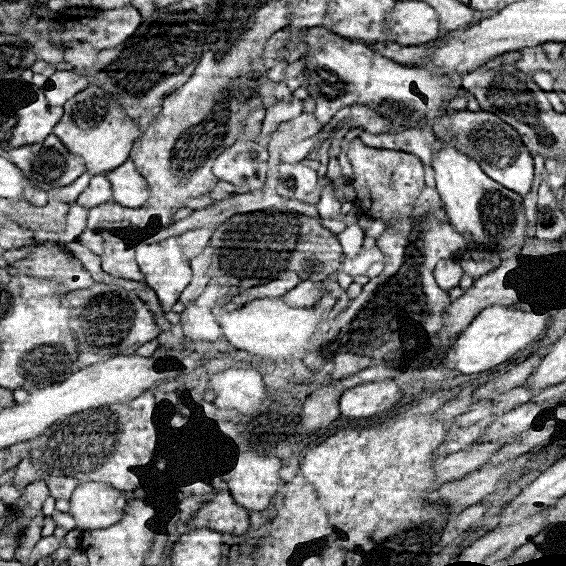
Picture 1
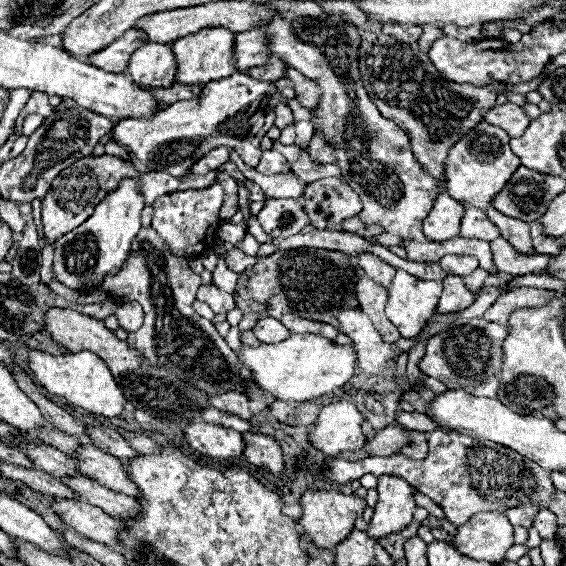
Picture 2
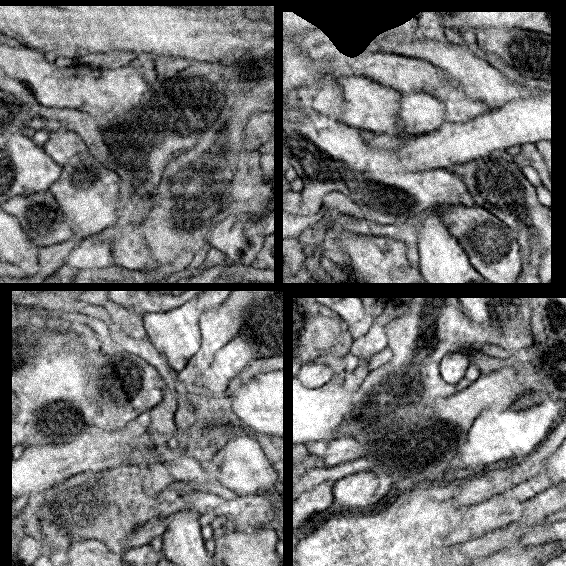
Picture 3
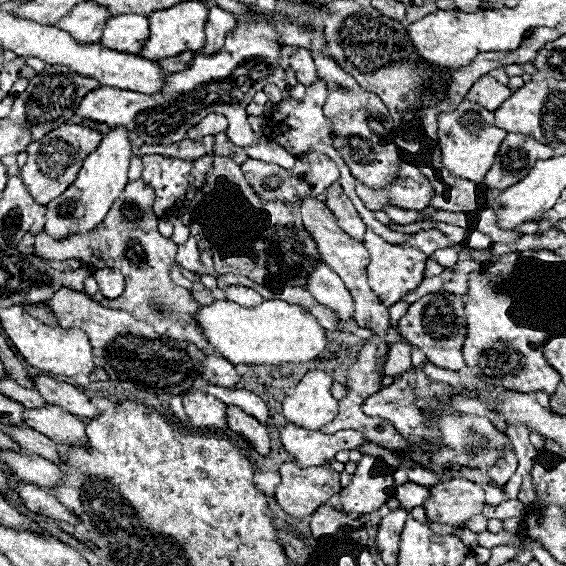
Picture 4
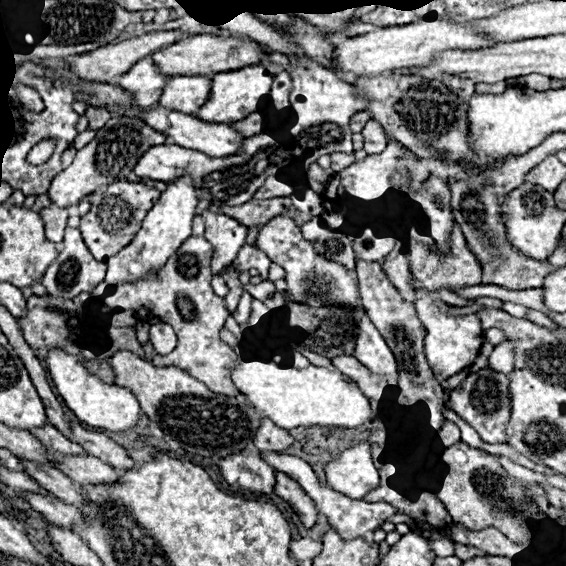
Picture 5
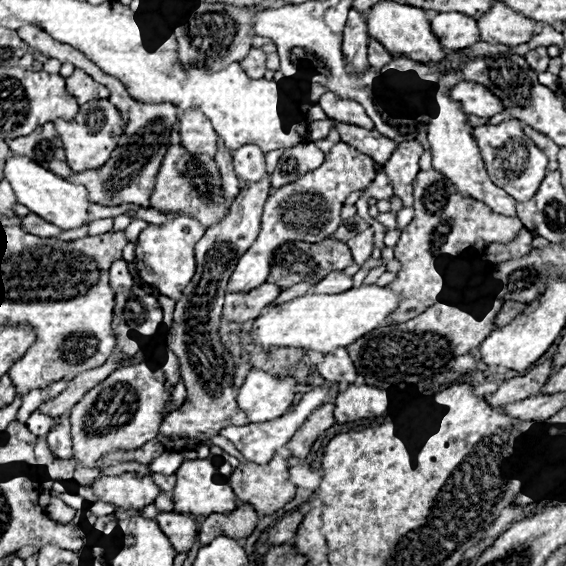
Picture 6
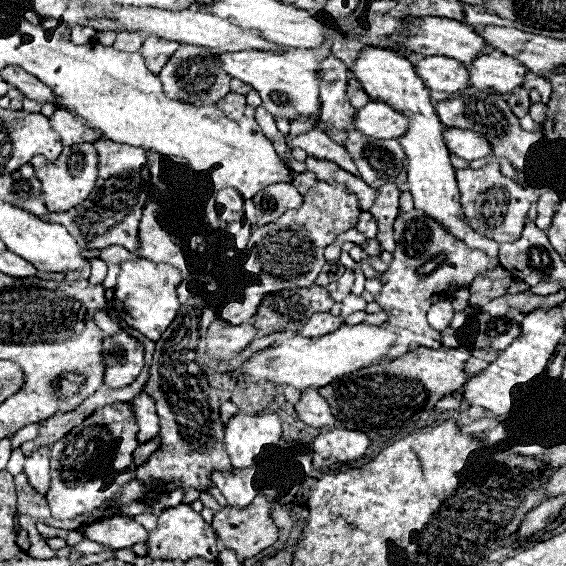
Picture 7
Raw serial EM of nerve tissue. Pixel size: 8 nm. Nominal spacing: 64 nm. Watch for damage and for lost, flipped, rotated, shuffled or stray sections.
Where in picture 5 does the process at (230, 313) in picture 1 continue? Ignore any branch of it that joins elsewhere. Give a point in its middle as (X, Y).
(292, 398)

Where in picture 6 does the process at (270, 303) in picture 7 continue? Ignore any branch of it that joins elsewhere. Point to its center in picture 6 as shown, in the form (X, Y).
(295, 262)

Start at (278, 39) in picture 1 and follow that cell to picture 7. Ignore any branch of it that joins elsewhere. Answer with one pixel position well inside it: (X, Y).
(234, 104)

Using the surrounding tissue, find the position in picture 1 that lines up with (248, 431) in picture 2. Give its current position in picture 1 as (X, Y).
(332, 392)

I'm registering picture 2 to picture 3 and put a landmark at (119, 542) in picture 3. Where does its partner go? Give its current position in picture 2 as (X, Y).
(458, 512)

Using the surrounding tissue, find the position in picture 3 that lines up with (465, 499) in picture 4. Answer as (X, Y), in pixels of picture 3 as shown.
(90, 559)

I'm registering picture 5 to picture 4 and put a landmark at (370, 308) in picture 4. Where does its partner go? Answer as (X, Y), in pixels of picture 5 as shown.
(421, 379)

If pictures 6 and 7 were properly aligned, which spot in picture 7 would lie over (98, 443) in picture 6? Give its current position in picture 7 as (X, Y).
(78, 484)

